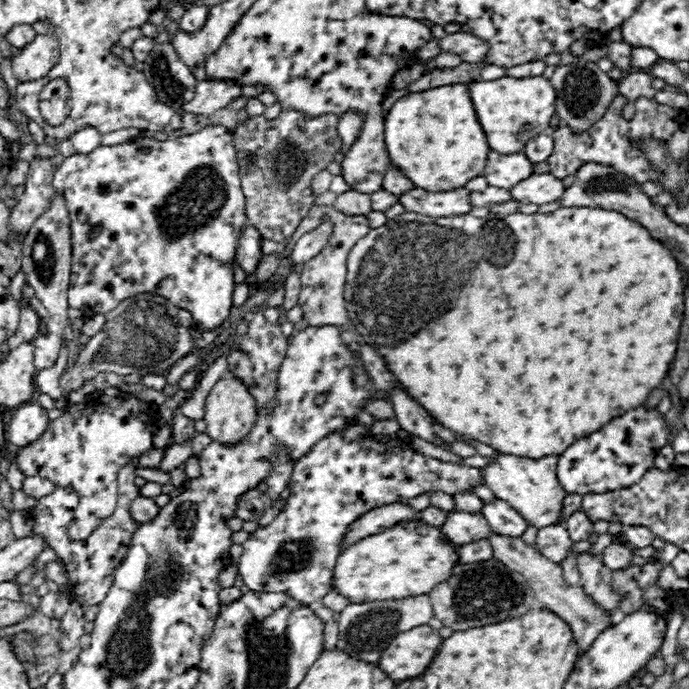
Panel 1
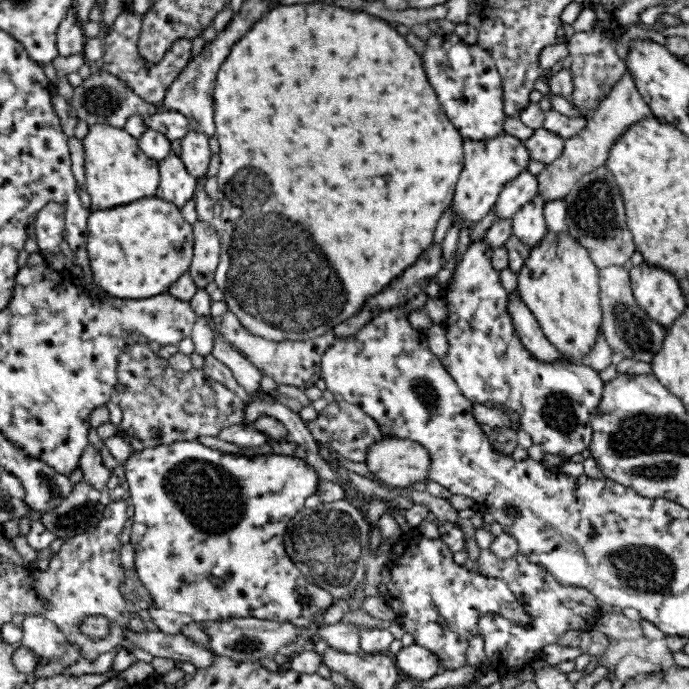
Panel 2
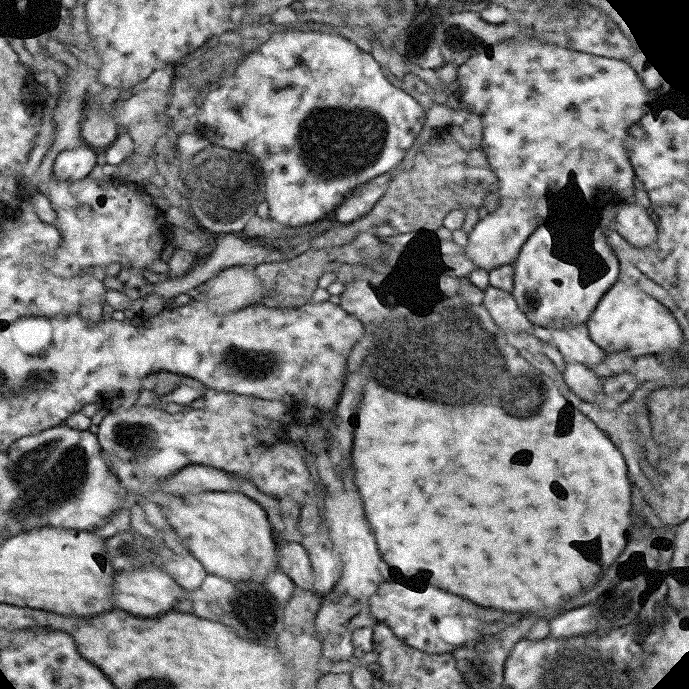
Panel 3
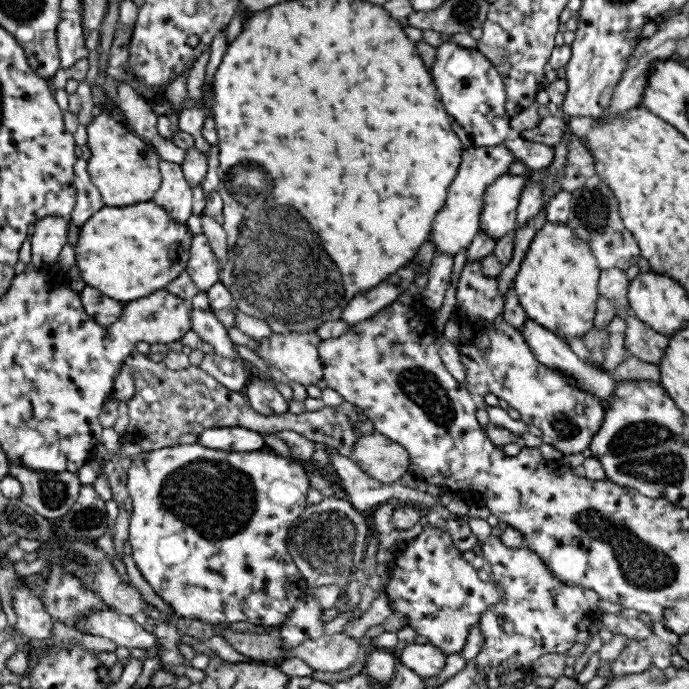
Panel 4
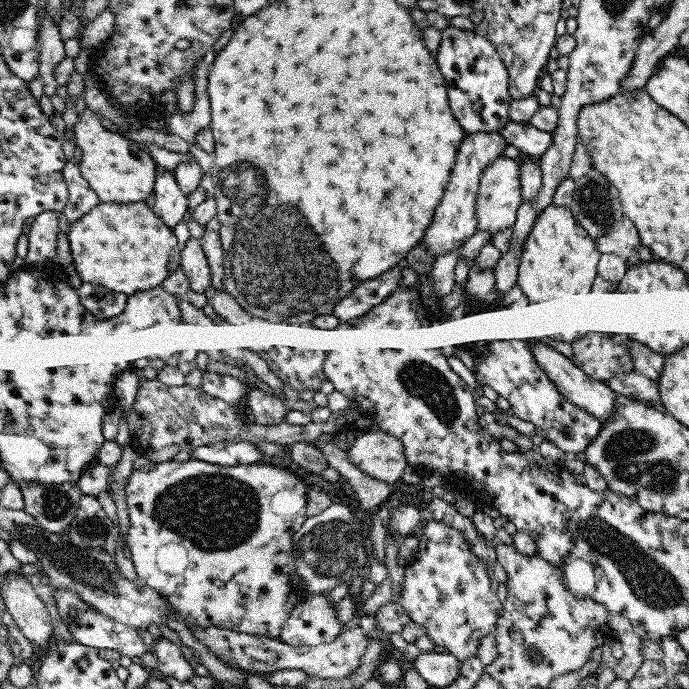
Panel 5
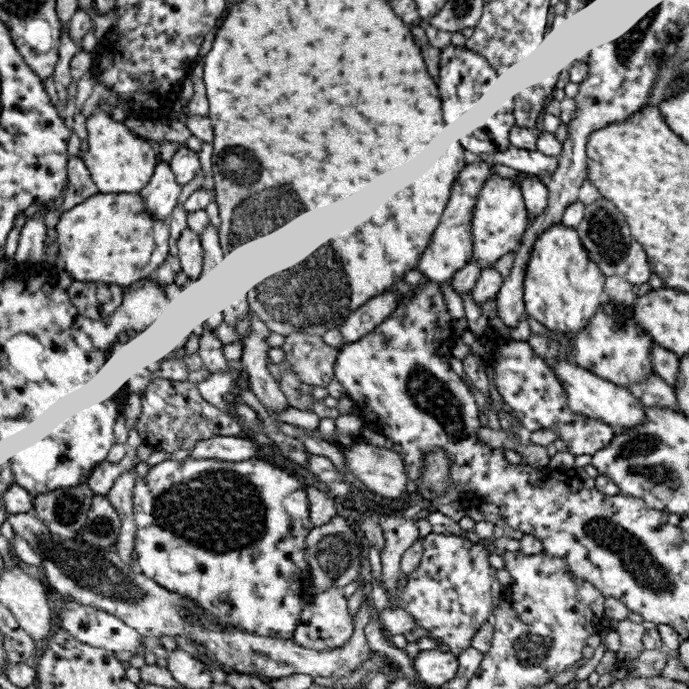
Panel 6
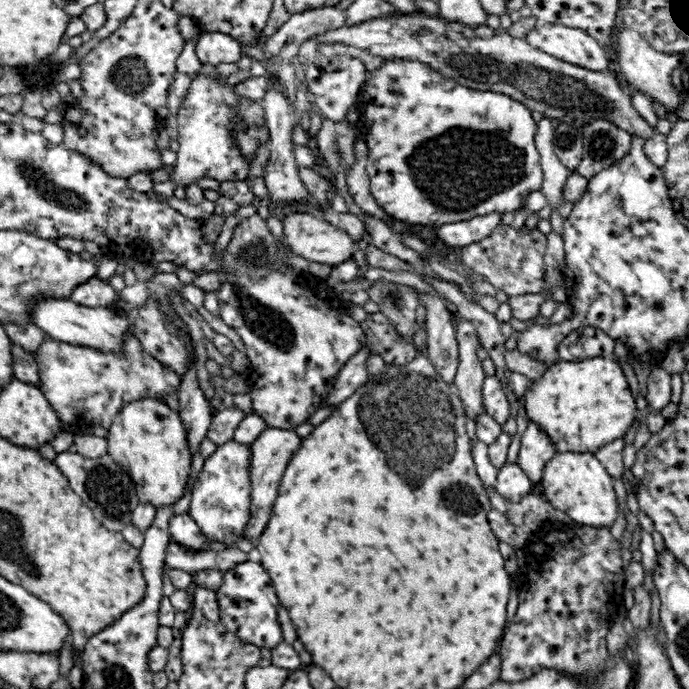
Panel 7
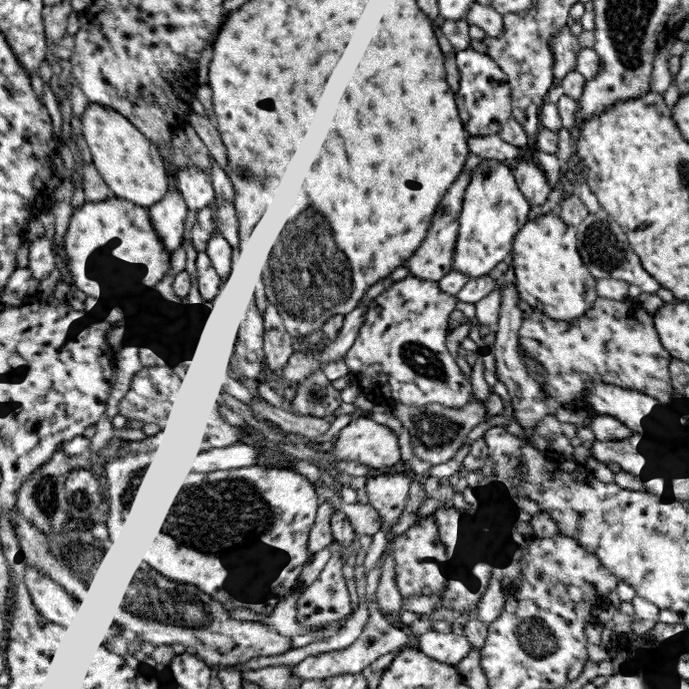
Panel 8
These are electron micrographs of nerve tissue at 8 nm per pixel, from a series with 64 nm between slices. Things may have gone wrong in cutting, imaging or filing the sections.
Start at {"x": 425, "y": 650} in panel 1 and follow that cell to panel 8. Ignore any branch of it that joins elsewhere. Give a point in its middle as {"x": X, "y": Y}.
{"x": 688, "y": 332}

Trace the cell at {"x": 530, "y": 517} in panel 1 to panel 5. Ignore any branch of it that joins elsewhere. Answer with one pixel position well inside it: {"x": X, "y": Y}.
{"x": 455, "y": 222}

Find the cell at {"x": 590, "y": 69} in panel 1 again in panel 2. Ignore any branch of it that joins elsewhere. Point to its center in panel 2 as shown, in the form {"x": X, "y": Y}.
{"x": 102, "y": 99}

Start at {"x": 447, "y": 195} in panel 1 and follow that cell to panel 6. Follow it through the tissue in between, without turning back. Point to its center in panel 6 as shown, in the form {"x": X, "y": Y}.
{"x": 190, "y": 254}

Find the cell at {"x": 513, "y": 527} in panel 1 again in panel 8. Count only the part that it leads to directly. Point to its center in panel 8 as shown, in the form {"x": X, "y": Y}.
{"x": 494, "y": 209}

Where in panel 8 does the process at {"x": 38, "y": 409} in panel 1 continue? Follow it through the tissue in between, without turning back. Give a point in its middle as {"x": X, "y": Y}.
{"x": 450, "y": 648}

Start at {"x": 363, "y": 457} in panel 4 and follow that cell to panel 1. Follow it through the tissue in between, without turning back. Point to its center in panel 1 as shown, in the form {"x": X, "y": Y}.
{"x": 230, "y": 412}

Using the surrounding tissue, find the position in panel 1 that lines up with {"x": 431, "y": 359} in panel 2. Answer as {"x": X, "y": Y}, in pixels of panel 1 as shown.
{"x": 333, "y": 431}

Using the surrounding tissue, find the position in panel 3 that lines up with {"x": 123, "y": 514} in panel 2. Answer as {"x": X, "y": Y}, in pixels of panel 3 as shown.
{"x": 392, "y": 70}

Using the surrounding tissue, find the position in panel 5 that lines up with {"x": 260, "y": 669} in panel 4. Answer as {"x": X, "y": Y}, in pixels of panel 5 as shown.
{"x": 257, "y": 677}

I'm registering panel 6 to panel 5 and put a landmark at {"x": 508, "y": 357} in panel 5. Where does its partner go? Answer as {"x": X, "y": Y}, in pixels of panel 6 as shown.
{"x": 517, "y": 364}

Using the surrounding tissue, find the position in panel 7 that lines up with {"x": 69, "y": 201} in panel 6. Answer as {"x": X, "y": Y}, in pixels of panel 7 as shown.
{"x": 625, "y": 439}

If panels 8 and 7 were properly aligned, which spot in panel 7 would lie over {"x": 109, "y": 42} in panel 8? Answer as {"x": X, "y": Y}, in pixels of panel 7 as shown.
{"x": 593, "y": 584}

